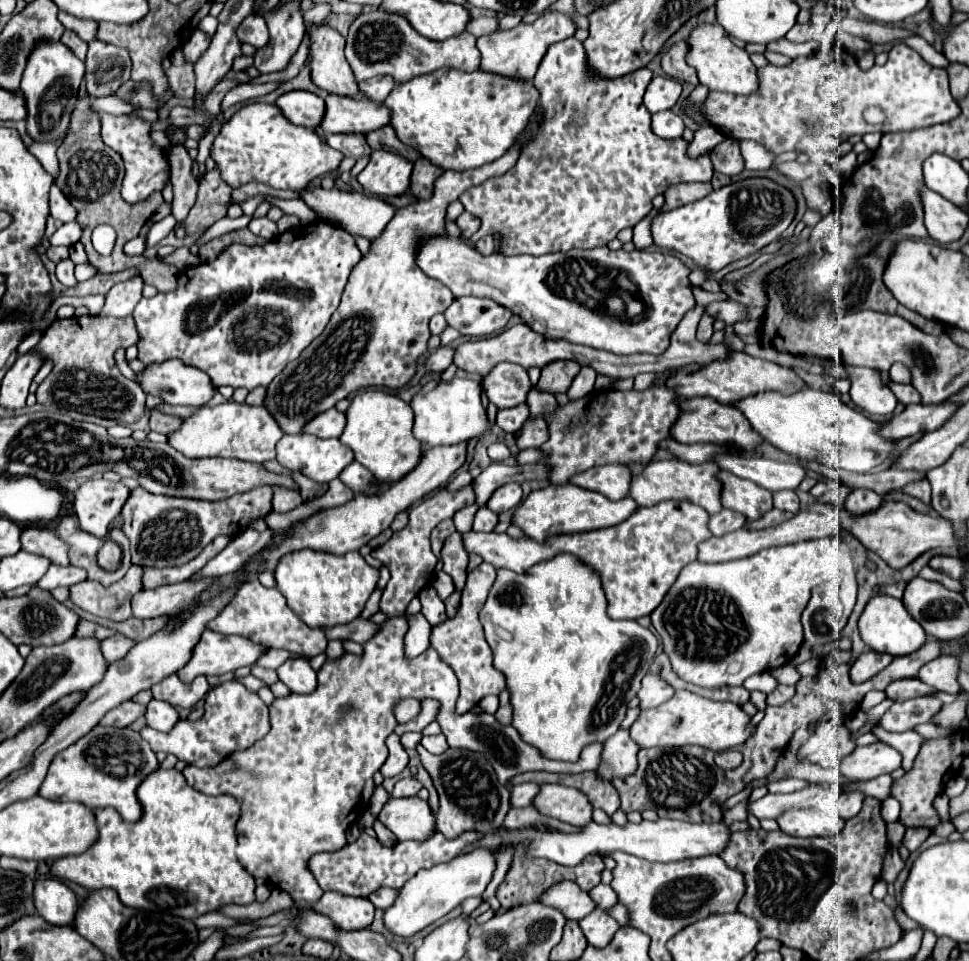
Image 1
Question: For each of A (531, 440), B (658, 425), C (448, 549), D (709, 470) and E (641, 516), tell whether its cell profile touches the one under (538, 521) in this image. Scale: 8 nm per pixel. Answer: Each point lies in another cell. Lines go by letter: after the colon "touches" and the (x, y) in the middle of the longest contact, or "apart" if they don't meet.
A: apart
B: touches (557, 484)
C: apart
D: touches (633, 499)
E: touches (580, 531)

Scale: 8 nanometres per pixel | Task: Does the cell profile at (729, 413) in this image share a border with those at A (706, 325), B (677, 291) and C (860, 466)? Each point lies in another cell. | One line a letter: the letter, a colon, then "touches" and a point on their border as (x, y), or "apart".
A: apart
B: apart
C: touches (748, 422)

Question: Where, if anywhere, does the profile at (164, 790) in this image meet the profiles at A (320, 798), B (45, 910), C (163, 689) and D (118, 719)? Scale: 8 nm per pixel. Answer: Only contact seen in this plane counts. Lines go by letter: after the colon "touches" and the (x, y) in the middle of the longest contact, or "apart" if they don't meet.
A: touches (236, 823)
B: touches (60, 879)
C: apart
D: apart

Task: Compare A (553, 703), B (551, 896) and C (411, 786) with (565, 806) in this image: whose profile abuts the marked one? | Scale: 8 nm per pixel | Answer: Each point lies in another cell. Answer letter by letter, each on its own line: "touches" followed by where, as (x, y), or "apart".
A: apart
B: apart
C: apart

